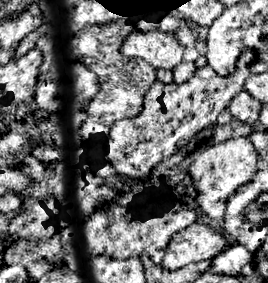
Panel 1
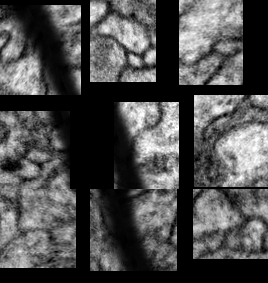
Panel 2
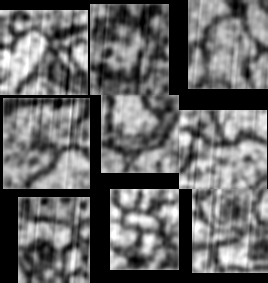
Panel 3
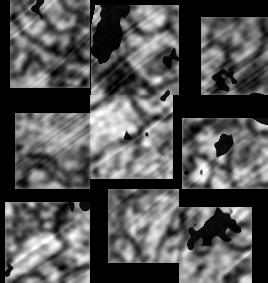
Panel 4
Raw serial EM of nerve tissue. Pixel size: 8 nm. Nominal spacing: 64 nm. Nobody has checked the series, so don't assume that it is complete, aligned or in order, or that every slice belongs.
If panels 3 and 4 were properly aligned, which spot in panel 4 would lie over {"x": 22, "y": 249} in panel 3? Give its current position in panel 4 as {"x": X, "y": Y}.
{"x": 144, "y": 99}

